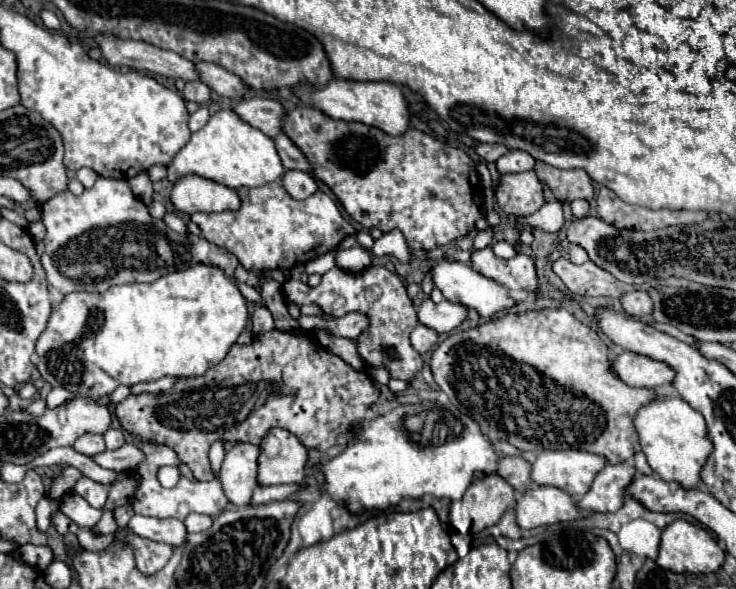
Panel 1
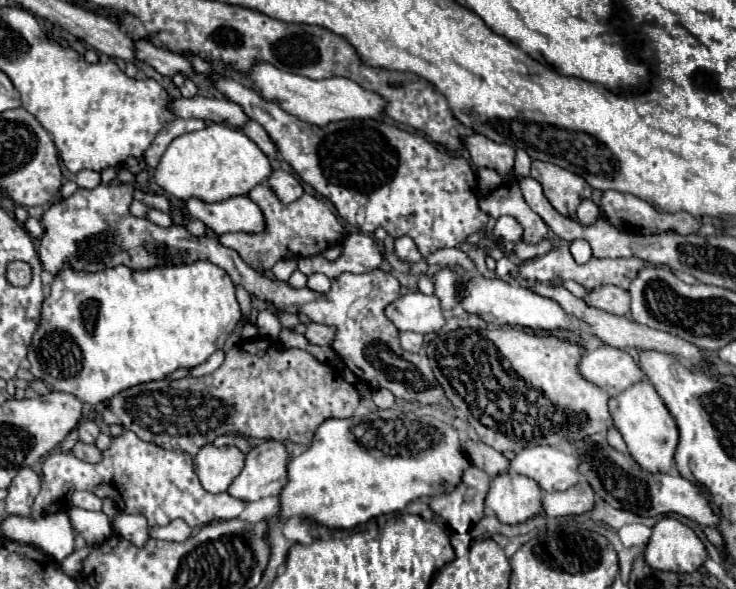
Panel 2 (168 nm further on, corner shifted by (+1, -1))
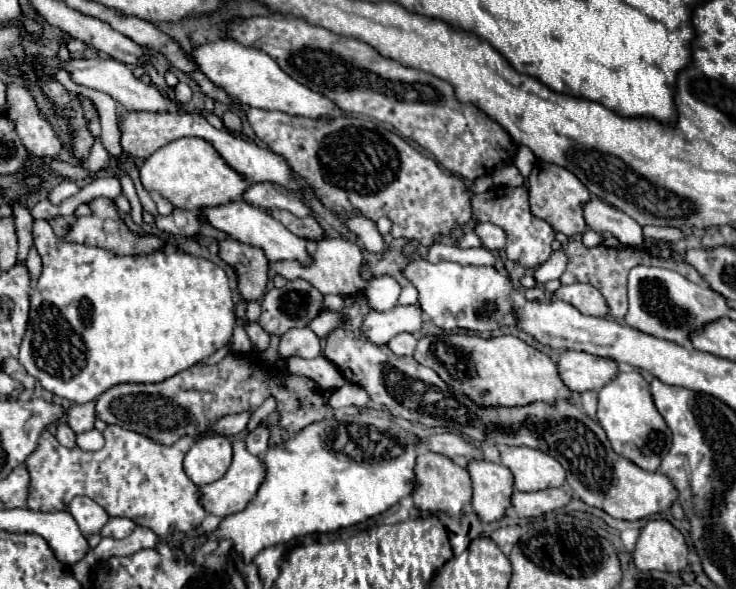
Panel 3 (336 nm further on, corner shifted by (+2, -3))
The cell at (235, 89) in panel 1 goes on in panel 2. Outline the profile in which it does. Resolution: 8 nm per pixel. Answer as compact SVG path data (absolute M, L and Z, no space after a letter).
M146 40L136 42L136 58L140 62L150 64L154 70L158 70L164 76L174 76L174 74L182 74L184 78L194 76L194 66L184 54L174 54L170 50L156 48Z

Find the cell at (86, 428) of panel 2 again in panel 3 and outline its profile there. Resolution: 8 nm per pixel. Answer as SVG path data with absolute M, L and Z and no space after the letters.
M87 402L87 404L75 404L65 412L65 420L71 426L73 432L85 432L93 428L95 422L95 404Z

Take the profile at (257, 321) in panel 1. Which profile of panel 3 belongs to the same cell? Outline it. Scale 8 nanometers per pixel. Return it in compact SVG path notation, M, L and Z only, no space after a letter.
M289 280L283 288L271 288L265 298L263 298L263 314L259 320L259 326L271 334L271 336L281 336L289 328L303 328L307 326L315 316L321 314L323 310L323 298L321 292L317 292L315 286L311 286L307 280Z

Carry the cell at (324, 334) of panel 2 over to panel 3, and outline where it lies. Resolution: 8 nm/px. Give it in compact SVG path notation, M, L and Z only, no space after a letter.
M293 328L287 330L281 340L279 340L279 358L287 360L291 356L299 356L299 358L317 358L319 356L319 338L309 330L309 328Z

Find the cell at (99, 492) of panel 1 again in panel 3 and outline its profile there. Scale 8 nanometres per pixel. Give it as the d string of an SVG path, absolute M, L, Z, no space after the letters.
M77 496L69 504L69 512L73 514L75 522L79 524L81 532L89 538L93 534L99 534L101 528L107 524L109 514L91 498L87 496Z

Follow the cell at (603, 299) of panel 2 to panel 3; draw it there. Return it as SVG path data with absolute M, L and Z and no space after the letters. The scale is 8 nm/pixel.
M569 284L555 290L555 298L575 306L581 314L589 316L607 316L605 314L605 298L601 292L589 284Z

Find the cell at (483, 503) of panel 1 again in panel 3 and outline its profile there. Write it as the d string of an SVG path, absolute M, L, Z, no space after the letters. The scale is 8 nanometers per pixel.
M419 452L415 462L415 490L413 502L421 512L447 512L449 516L461 516L461 510L471 504L471 482L465 468L457 466L453 460L443 454Z

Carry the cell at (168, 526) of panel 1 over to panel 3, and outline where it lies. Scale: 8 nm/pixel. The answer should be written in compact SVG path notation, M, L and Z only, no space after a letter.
M109 518L105 524L105 530L101 530L101 536L109 538L127 538L135 528L135 522L129 518Z

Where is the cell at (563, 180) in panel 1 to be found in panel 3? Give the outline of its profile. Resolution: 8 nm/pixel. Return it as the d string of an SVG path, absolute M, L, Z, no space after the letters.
M537 162L533 166L533 172L529 176L531 214L545 220L555 232L563 232L567 236L583 234L587 228L585 218L583 218L583 206L587 200L589 200L589 190L569 170L555 166L555 164L547 164L547 162Z

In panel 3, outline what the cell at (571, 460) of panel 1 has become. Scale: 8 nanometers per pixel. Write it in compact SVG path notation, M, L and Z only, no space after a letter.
M509 448L501 452L501 462L513 474L513 488L537 492L565 484L565 470L549 454L535 448Z

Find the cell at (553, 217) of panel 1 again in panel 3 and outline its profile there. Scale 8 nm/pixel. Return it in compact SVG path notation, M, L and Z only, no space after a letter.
M475 224L475 234L479 236L483 248L487 250L503 250L505 248L505 232L499 228L499 226L493 226L493 224Z

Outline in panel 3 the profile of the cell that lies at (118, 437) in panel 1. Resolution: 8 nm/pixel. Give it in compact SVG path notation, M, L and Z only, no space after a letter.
M93 428L93 430L77 434L77 446L83 450L101 450L101 446L103 446L101 432Z

